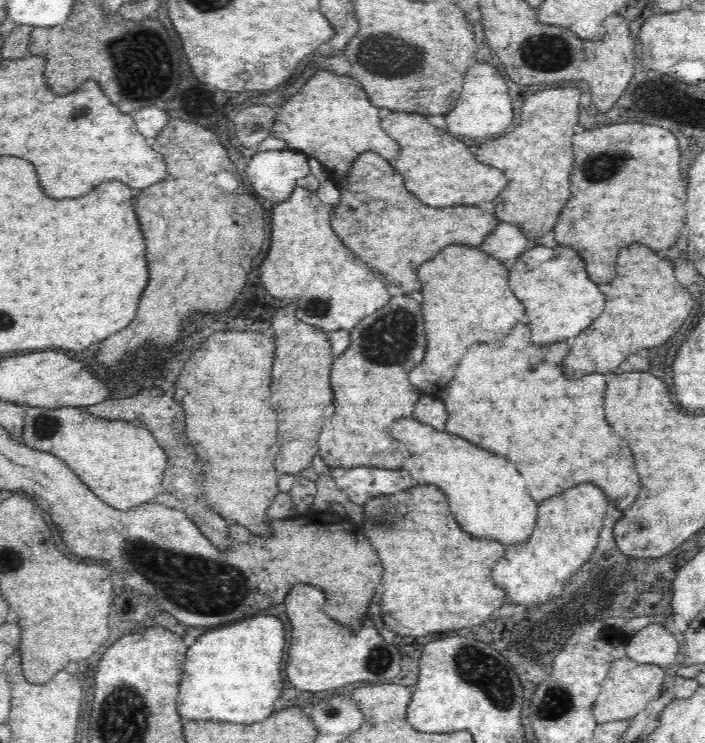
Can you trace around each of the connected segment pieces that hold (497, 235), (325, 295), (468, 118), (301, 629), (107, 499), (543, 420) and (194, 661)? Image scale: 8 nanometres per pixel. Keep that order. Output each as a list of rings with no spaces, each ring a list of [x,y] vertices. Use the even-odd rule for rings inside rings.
[[[499,221],[492,234],[482,242],[480,248],[505,263],[507,260],[516,260],[528,250],[528,241],[517,226]]]
[[[296,186],[290,198],[277,203],[272,212],[272,246],[260,266],[260,282],[266,286],[268,294],[280,300],[292,300],[298,306],[298,318],[306,324],[322,329],[324,332],[346,330],[351,332],[363,318],[384,308],[390,300],[388,284],[380,273],[368,268],[338,238],[333,231],[328,208],[314,191]]]
[[[473,62],[471,66],[472,68],[464,75],[463,89],[460,91],[456,106],[445,115],[448,132],[452,136],[472,136],[472,138],[500,134],[512,124],[514,118],[512,96],[508,94],[510,86],[506,86],[504,78],[494,66],[478,62]]]
[[[296,584],[290,590],[284,604],[286,604],[286,614],[292,622],[292,644],[286,660],[286,676],[296,688],[306,692],[322,692],[322,690],[346,686],[350,682],[362,682],[362,680],[370,684],[380,684],[390,678],[396,678],[401,673],[402,660],[398,656],[398,648],[394,644],[384,644],[384,638],[378,634],[376,626],[372,626],[370,616],[366,616],[358,632],[352,632],[350,626],[342,626],[324,614],[322,608],[326,604],[326,594],[320,588],[308,584]]]
[[[27,406],[20,441],[32,449],[49,452],[60,458],[102,502],[118,510],[153,502],[158,495],[166,492],[162,482],[167,467],[167,453],[156,444],[155,436],[147,428],[136,423],[106,420],[73,406],[57,409]]]
[[[516,324],[514,330],[510,332],[508,338],[504,338],[502,342],[496,342],[496,344],[476,344],[476,346],[470,346],[468,352],[464,354],[458,370],[456,370],[456,376],[454,380],[446,386],[444,390],[444,404],[446,404],[446,412],[448,412],[448,420],[446,420],[446,430],[450,434],[456,434],[456,436],[462,436],[466,440],[470,440],[472,444],[476,446],[482,446],[498,456],[506,456],[512,464],[520,464],[520,474],[524,476],[524,480],[528,482],[528,492],[532,494],[532,498],[536,502],[542,502],[546,498],[552,498],[552,494],[560,494],[564,492],[566,488],[574,488],[576,484],[584,484],[584,482],[592,482],[596,486],[600,486],[606,496],[610,500],[618,498],[618,508],[620,510],[626,510],[630,508],[630,504],[636,500],[638,496],[638,488],[640,488],[640,478],[638,478],[638,472],[636,472],[636,464],[634,464],[634,458],[630,456],[632,450],[622,444],[622,440],[618,438],[618,434],[610,428],[610,424],[606,422],[604,418],[604,392],[606,392],[606,378],[602,374],[588,374],[580,380],[568,380],[564,378],[564,372],[562,372],[562,360],[564,356],[568,354],[570,346],[566,342],[556,342],[556,344],[550,344],[550,346],[536,346],[532,340],[530,340],[530,330],[526,324]]]
[[[254,616],[240,624],[228,628],[218,628],[202,634],[188,650],[183,664],[180,694],[178,694],[178,712],[182,716],[182,725],[189,721],[234,722],[234,724],[252,724],[262,722],[274,712],[274,704],[282,694],[282,656],[284,656],[284,626],[276,616]]]

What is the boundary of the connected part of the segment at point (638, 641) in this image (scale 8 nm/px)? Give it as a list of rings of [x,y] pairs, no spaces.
[[[648,624],[629,639],[626,646],[626,657],[633,662],[642,664],[656,665],[671,668],[677,663],[678,647],[680,642],[672,635],[672,632],[662,624]]]

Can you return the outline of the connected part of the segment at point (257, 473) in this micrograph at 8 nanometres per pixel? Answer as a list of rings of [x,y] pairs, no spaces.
[[[232,330],[212,334],[184,364],[171,393],[186,414],[188,440],[204,462],[203,489],[209,504],[226,520],[234,520],[251,533],[263,537],[271,533],[272,516],[267,516],[267,510],[281,492],[278,472],[274,470],[274,458],[278,454],[278,448],[272,448],[272,444],[276,444],[276,412],[272,408],[270,398],[274,352],[274,336],[270,338],[265,332]]]

